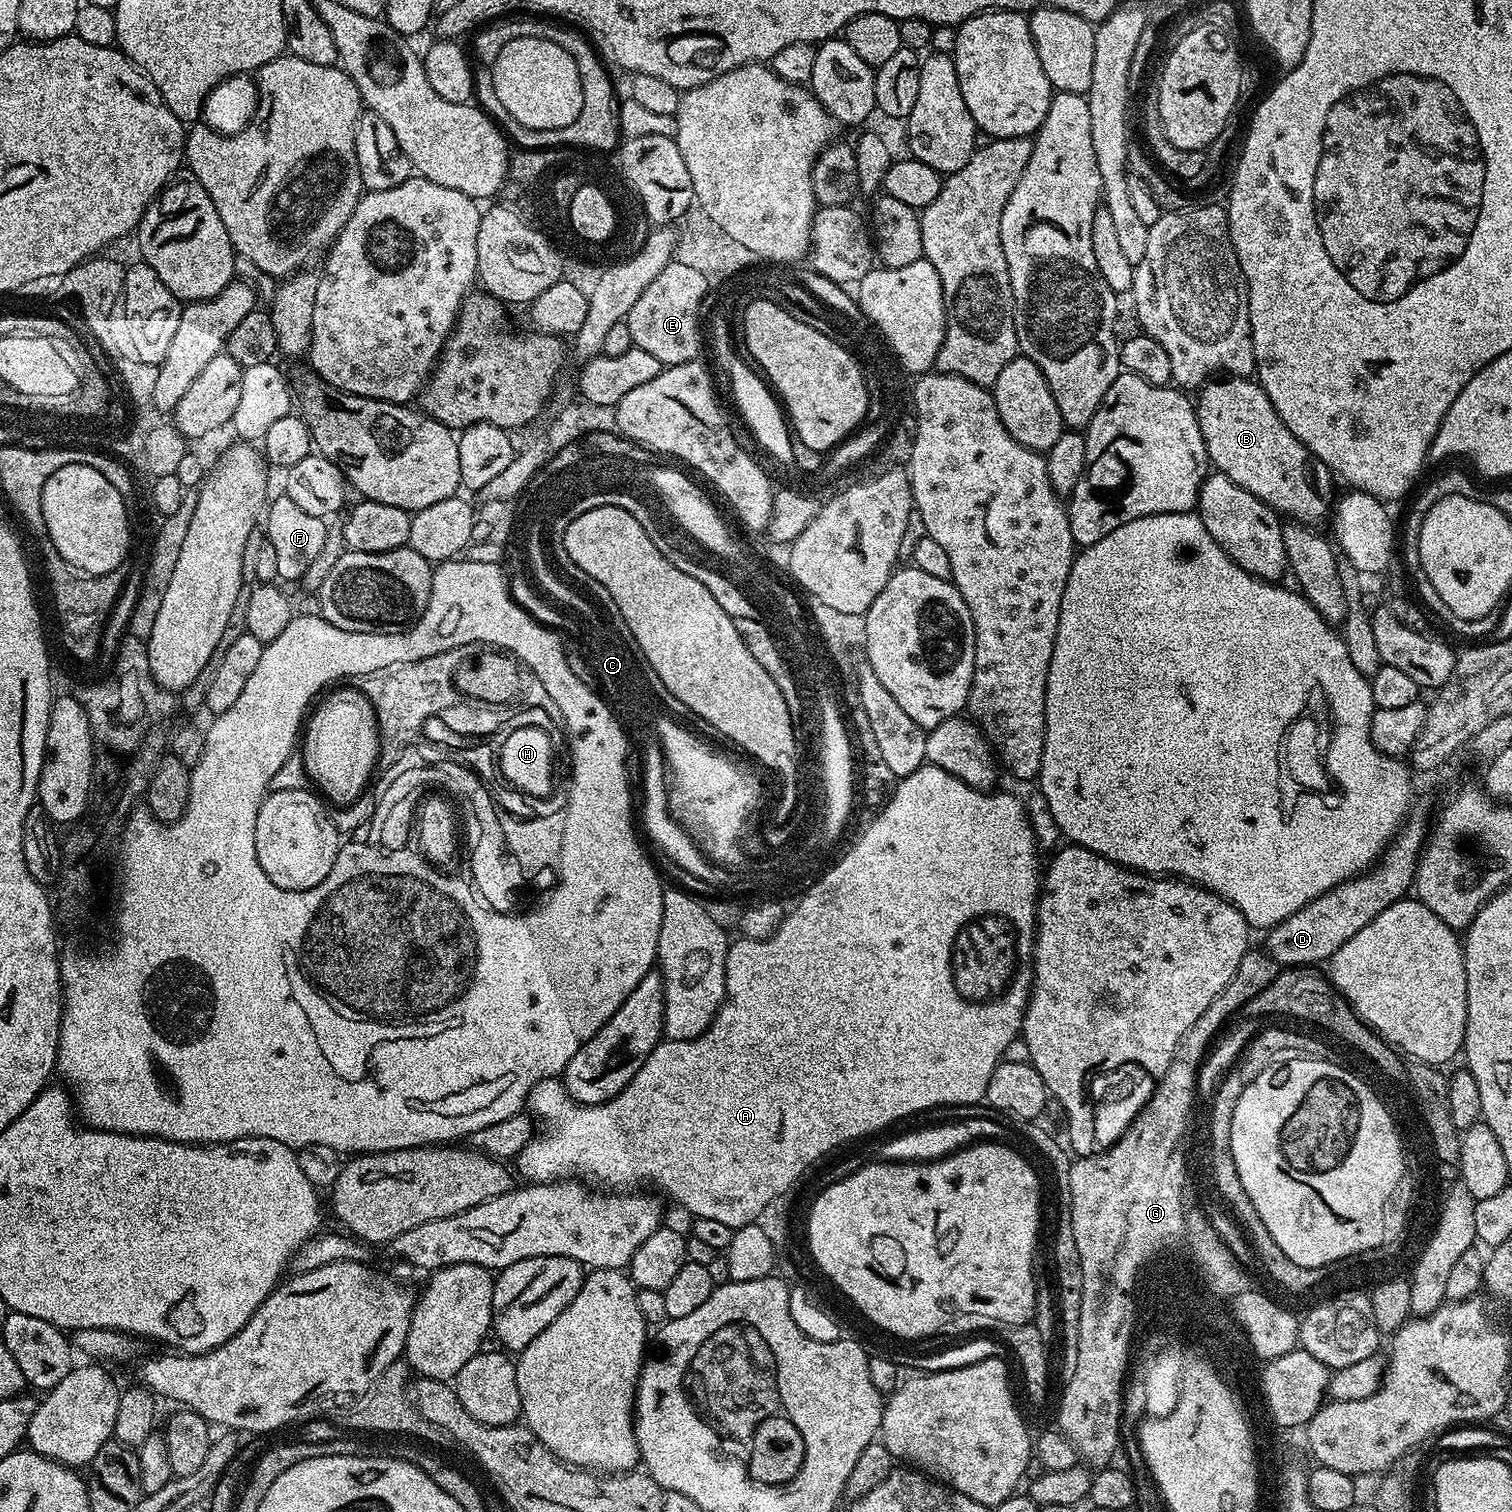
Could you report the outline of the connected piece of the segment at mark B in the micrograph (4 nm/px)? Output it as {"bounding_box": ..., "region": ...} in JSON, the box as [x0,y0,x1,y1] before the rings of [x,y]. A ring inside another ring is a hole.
{"bounding_box":[1194,376,1334,526],"region":[[[1242,376],[1213,378],[1199,389],[1198,395],[1200,397],[1195,397],[1194,400],[1196,421],[1202,430],[1202,442],[1206,442],[1208,459],[1215,471],[1230,478],[1230,482],[1242,486],[1242,490],[1250,490],[1254,498],[1258,498],[1289,521],[1301,526],[1316,526],[1312,524],[1329,519],[1330,509],[1334,504],[1333,473],[1312,455],[1312,451],[1302,441],[1294,438],[1294,434],[1290,434],[1286,422],[1278,418],[1270,398],[1255,379]]]}

